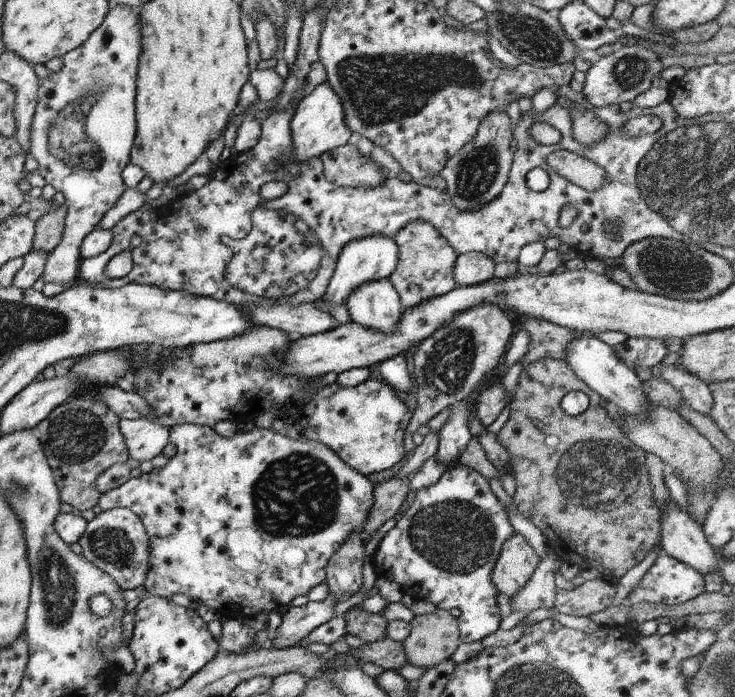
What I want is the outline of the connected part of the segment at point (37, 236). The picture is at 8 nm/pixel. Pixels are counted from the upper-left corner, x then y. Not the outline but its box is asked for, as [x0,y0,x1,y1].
[32,204,66,254]

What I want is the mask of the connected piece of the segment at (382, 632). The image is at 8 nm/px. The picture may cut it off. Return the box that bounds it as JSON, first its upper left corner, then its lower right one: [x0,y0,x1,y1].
[343,606,387,643]

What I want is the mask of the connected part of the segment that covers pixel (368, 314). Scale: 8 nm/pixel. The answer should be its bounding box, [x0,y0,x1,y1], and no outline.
[344,278,403,335]

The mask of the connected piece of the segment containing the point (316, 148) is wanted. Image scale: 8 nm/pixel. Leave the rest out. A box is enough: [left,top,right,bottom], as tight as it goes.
[289,82,351,161]

